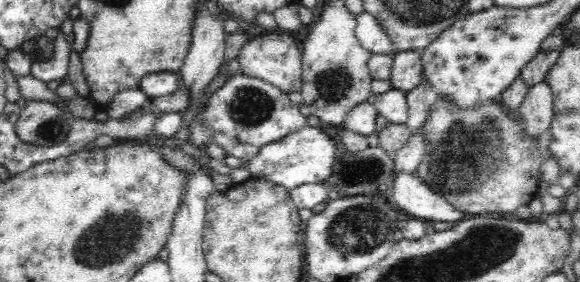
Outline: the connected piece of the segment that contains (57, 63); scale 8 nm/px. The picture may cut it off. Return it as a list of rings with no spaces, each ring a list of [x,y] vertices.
[[[61,26],[58,27],[54,40],[54,55],[42,63],[32,62],[30,67],[30,74],[44,83],[56,81],[56,79],[66,79],[67,75],[70,44],[68,44],[67,35],[61,30]]]

